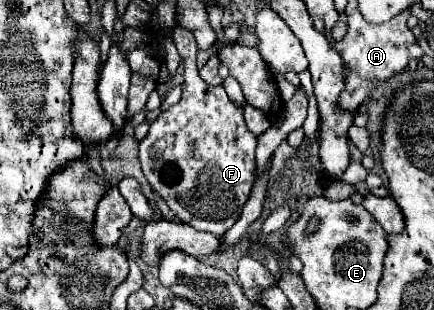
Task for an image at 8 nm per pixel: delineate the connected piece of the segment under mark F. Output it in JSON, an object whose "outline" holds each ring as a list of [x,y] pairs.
{"outline":[[[175,26],[173,42],[185,68],[183,96],[151,122],[149,134],[139,144],[143,174],[181,222],[223,236],[237,222],[255,184],[257,136],[247,128],[243,108],[229,100],[223,86],[209,86],[201,80],[195,66],[195,36]]]}

